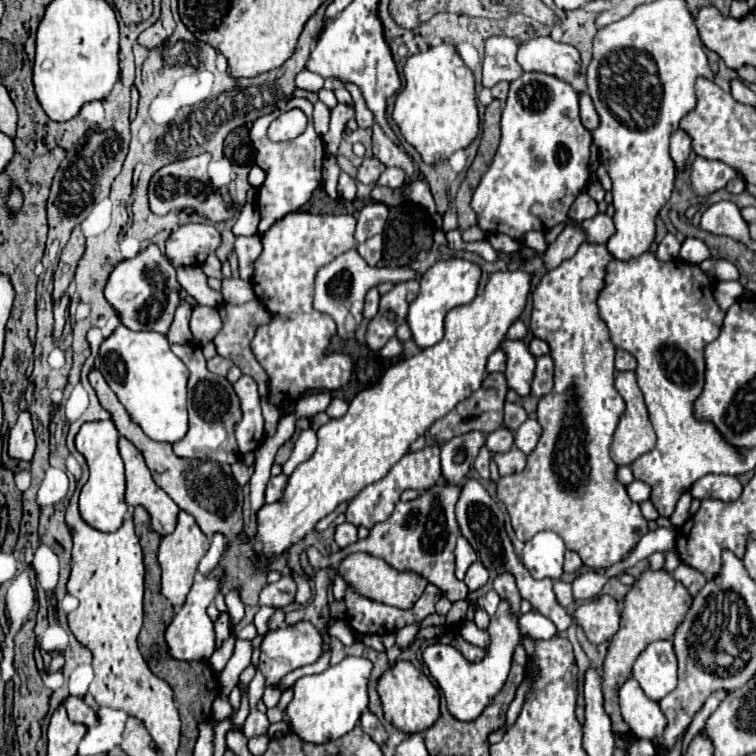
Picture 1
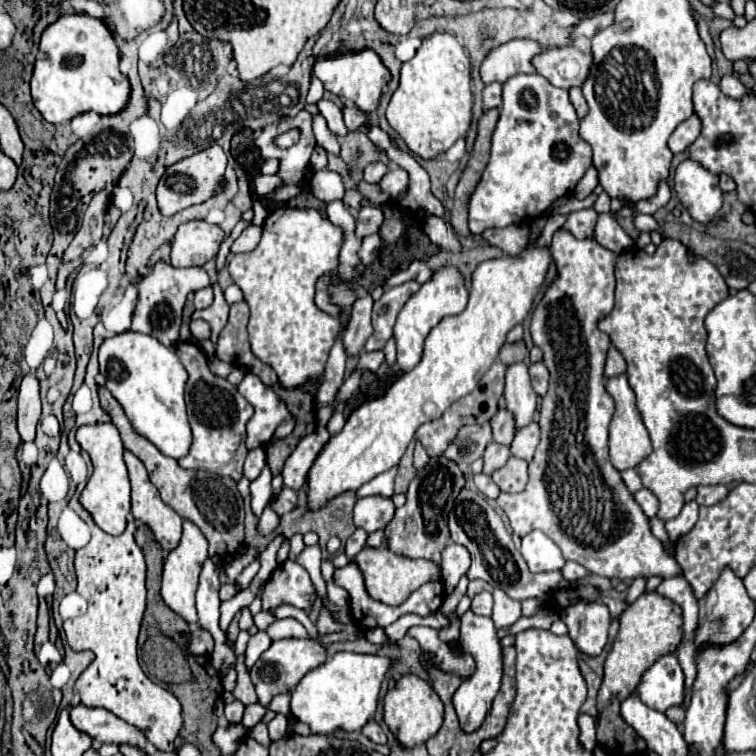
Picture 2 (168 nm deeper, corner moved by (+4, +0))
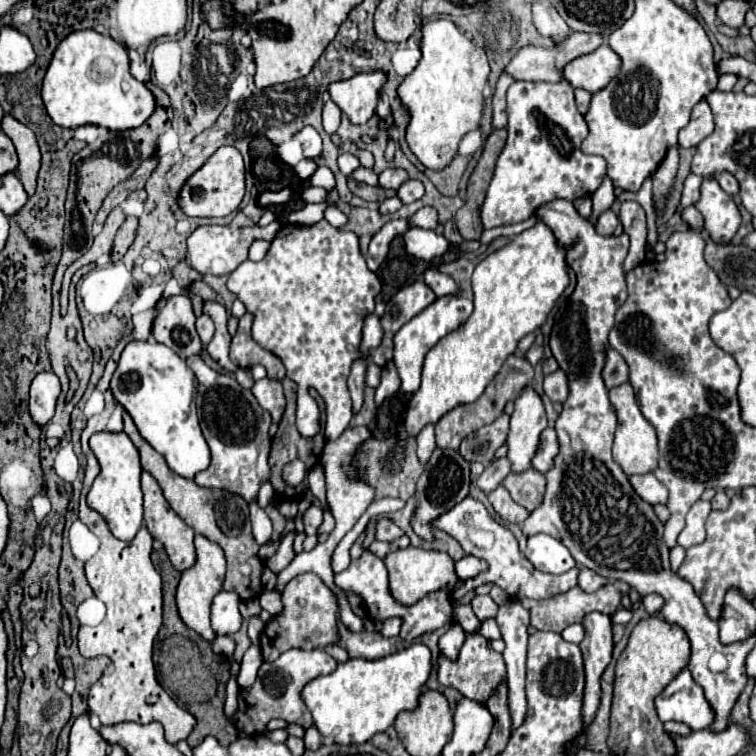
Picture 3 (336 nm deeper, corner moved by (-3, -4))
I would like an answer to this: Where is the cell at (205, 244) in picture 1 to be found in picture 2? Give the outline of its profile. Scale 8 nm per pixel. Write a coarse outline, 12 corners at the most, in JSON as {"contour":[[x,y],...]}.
{"contour":[[204,220],[178,228],[170,242],[172,266],[204,266],[224,240]]}

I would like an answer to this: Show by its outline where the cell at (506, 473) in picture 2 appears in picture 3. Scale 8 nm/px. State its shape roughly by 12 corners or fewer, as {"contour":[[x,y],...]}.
{"contour":[[537,470],[509,474],[503,486],[529,512],[541,506],[547,480]]}

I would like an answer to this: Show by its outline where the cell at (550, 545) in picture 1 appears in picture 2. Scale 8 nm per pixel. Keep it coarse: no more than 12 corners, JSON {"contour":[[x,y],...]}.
{"contour":[[542,530],[524,536],[530,572],[558,572],[566,562]]}

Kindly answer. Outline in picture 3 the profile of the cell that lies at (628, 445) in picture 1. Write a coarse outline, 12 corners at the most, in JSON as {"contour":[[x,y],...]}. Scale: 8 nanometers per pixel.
{"contour":[[631,384],[609,390],[617,414],[613,460],[621,470],[657,468],[657,434]]}

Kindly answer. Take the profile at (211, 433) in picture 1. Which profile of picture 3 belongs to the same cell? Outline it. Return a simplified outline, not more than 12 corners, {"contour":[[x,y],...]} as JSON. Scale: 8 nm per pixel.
{"contour":[[199,356],[197,414],[213,456],[195,482],[249,504],[270,480],[271,414]]}

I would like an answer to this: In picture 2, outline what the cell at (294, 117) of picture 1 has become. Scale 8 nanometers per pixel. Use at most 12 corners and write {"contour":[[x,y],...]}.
{"contour":[[296,128],[278,134],[274,144],[290,148],[298,142],[300,132]]}

